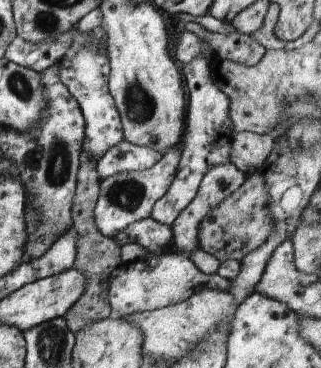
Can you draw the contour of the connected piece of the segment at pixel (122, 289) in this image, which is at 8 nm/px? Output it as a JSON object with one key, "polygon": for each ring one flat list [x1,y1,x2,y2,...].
{"polygon":[[183,253,148,255,142,260,121,264,111,283,108,285,106,304,110,311,109,318,124,318,137,312,150,312,164,308,191,297,203,288,227,292,230,280,220,275,205,275,201,273,191,260]]}

